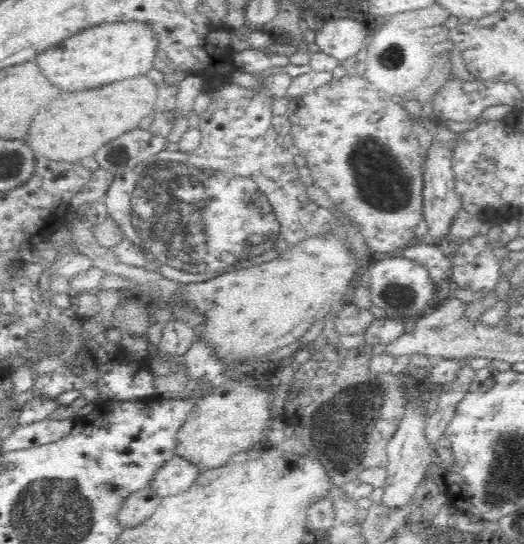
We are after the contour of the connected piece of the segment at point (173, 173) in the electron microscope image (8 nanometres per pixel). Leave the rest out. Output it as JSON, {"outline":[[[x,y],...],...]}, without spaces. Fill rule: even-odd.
{"outline":[[[234,77],[230,80],[230,85],[214,93],[208,111],[202,115],[199,127],[201,142],[194,151],[187,154],[170,150],[161,151],[156,158],[138,164],[132,171],[126,171],[122,175],[118,173],[99,183],[97,188],[102,193],[109,218],[115,222],[126,240],[141,246],[149,254],[150,258],[158,264],[161,272],[174,268],[196,273],[197,278],[205,276],[198,275],[198,271],[206,271],[205,261],[208,261],[206,241],[208,239],[212,241],[210,233],[218,233],[218,231],[206,231],[206,227],[212,229],[212,223],[204,219],[204,215],[208,215],[204,203],[208,201],[202,199],[208,195],[206,191],[208,187],[202,183],[208,183],[212,191],[214,183],[218,183],[216,171],[232,177],[254,177],[263,196],[269,199],[272,212],[280,222],[281,230],[274,249],[266,251],[264,255],[258,255],[256,259],[244,259],[233,266],[226,266],[220,269],[217,275],[238,267],[252,267],[270,261],[282,251],[290,249],[292,245],[308,237],[326,234],[326,227],[335,228],[331,211],[330,213],[326,211],[326,217],[302,219],[308,215],[308,211],[320,207],[310,201],[307,186],[298,179],[298,164],[301,161],[297,153],[289,141],[274,130],[270,122],[273,117],[273,100],[274,96],[266,91],[258,95],[252,88],[242,87],[238,84],[238,78]],[[258,99],[260,99],[260,115],[257,117]]]}

